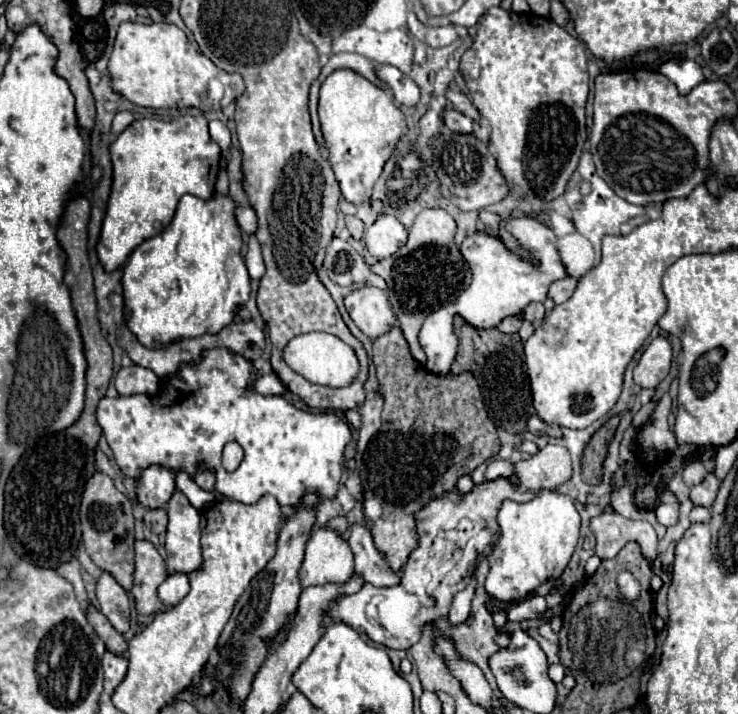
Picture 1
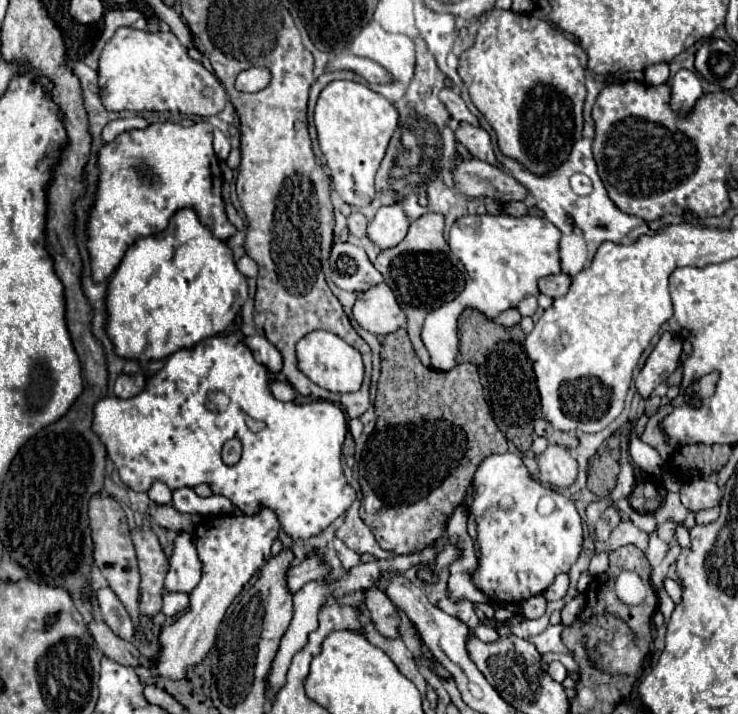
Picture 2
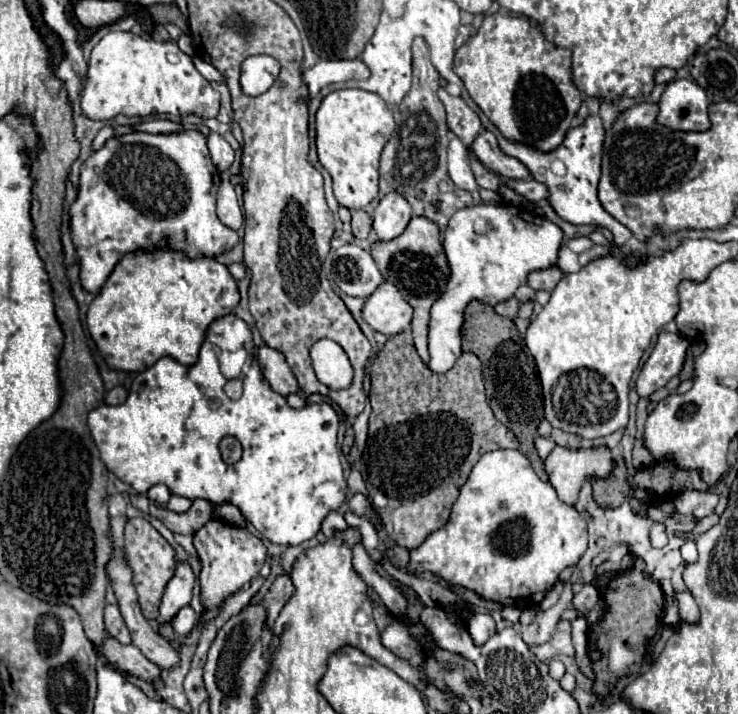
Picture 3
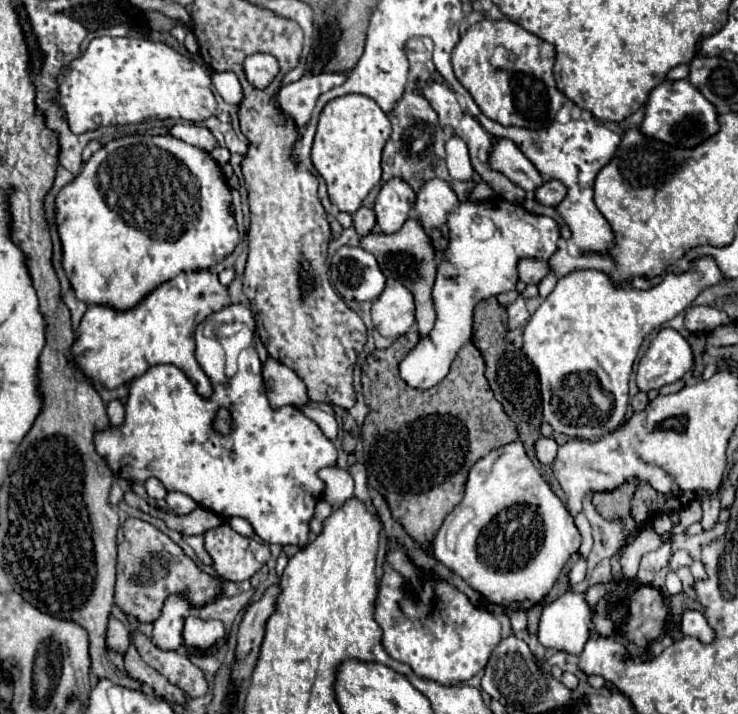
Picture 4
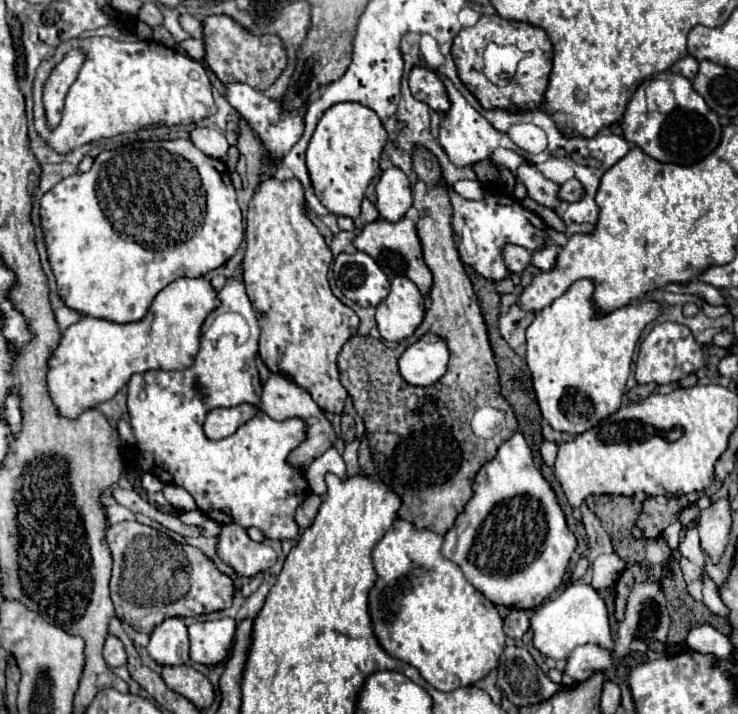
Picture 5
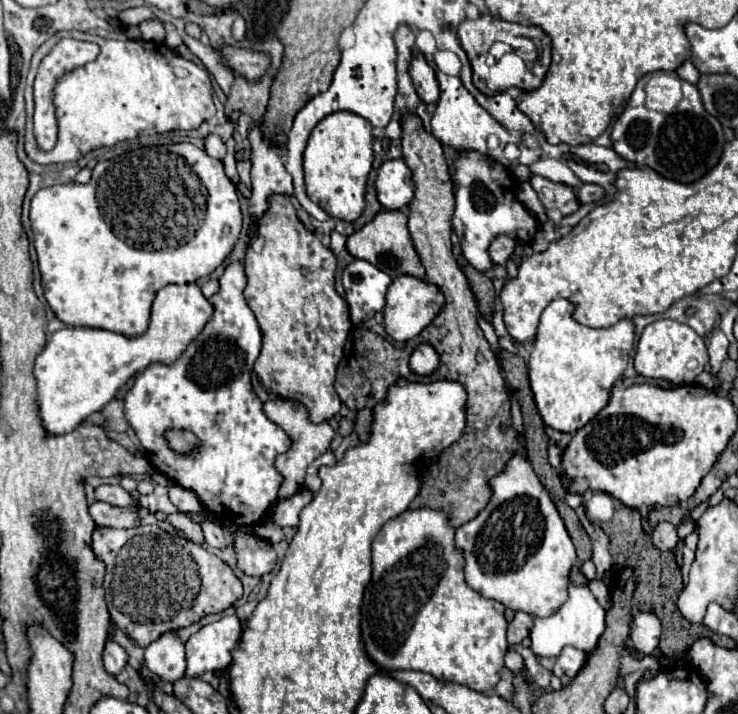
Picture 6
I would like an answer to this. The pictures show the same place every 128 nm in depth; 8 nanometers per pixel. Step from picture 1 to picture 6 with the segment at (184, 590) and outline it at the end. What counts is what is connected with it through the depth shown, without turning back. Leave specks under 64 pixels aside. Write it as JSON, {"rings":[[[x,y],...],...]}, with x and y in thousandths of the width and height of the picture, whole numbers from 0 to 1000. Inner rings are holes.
{"rings":[[[320,860],[301,863],[298,868],[271,880],[268,885],[263,885],[252,899],[252,927],[255,927],[252,947],[271,947],[271,944],[276,944],[282,938],[304,938],[304,936],[309,936],[312,927],[314,927],[314,910],[322,902],[325,885],[328,885],[328,874],[325,874]]]}

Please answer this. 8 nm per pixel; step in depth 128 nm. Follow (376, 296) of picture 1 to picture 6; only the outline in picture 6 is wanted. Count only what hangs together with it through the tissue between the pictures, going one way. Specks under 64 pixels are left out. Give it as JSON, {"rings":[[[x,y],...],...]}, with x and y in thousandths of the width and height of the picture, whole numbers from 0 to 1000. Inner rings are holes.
{"rings":[[[539,387],[539,389],[534,389],[534,395],[528,398],[526,412],[523,412],[520,462],[531,476],[550,479],[550,476],[566,471],[588,448],[588,443],[596,437],[599,426],[602,426],[602,415],[591,401],[577,398],[575,392],[566,392],[561,387]]]}

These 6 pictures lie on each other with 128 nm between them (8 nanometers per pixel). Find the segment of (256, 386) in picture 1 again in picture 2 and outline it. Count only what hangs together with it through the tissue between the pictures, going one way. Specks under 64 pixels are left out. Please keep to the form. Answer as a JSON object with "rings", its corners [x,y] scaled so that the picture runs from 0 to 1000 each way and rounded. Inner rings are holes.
{"rings":[[[369,532],[369,535],[366,535],[366,549],[369,549],[371,557],[377,557],[377,560],[382,560],[382,563],[393,563],[393,560],[401,555],[398,543],[396,543],[393,538],[382,535],[382,532]]]}

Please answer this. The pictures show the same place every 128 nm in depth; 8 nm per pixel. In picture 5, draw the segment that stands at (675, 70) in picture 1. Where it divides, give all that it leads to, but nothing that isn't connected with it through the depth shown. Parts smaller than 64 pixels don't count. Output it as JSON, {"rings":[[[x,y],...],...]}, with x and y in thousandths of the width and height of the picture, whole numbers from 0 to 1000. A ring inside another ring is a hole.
{"rings":[[[894,104],[892,109],[902,109],[911,120],[911,129],[916,134],[916,154],[911,154],[908,160],[897,160],[897,157],[883,157],[878,154],[878,143],[875,143],[875,118],[873,115],[862,132],[856,134],[846,168],[843,168],[843,182],[846,182],[846,193],[851,199],[859,199],[862,204],[867,204],[875,216],[881,216],[883,221],[894,224],[894,227],[913,227],[913,230],[940,230],[946,227],[951,218],[962,216],[978,190],[978,176],[973,171],[970,157],[965,157],[965,151],[959,151],[959,146],[954,143],[954,137],[938,123],[935,112],[930,112],[921,104]]]}

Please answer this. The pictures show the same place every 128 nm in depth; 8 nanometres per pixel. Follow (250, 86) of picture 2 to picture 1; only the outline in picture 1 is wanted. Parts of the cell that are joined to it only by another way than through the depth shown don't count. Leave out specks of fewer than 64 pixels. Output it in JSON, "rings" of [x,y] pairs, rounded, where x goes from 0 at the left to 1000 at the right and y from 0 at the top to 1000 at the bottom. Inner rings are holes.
{"rings":[[[168,31],[160,39],[152,81],[146,87],[152,106],[152,126],[173,137],[176,143],[198,151],[252,151],[266,148],[276,154],[276,134],[287,109],[304,120],[304,137],[298,151],[317,143],[331,129],[331,112],[325,104],[309,104],[295,95],[282,78],[276,78],[263,59],[255,56],[249,42],[228,31]]]}

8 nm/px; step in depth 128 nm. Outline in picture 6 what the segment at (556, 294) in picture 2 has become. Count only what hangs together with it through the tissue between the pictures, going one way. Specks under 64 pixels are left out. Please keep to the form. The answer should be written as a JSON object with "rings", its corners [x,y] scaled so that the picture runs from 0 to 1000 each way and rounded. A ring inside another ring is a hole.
{"rings":[[[675,331],[667,342],[664,342],[664,361],[669,370],[678,370],[678,373],[686,373],[686,367],[694,361],[696,356],[696,347],[699,347],[699,336],[696,333],[688,333],[688,331]]]}

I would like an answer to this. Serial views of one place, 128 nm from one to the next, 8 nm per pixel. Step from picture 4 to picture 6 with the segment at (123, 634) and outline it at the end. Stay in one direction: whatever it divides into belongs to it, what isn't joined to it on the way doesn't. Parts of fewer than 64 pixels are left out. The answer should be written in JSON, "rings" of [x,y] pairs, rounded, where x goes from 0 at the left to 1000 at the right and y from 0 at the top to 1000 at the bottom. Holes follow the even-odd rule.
{"rings":[[[146,896],[144,908],[141,908],[141,936],[144,936],[144,941],[160,944],[171,933],[171,927],[173,927],[171,910],[163,902]]]}

